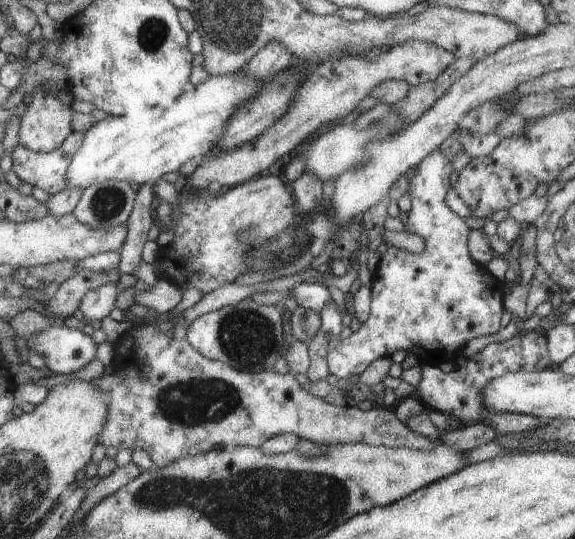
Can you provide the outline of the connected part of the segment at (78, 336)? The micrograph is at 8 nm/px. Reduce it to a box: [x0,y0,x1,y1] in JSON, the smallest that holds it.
[25,321,97,374]

